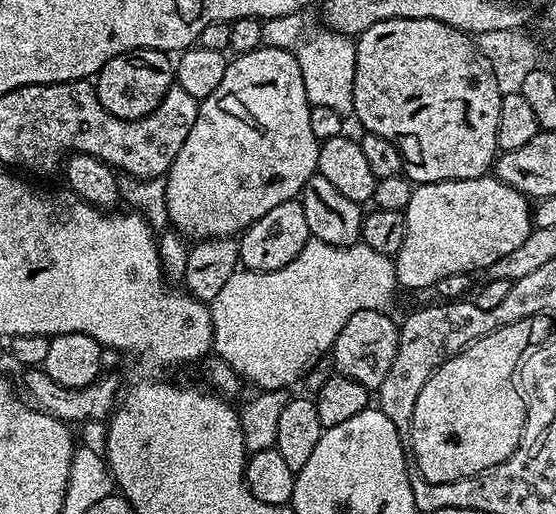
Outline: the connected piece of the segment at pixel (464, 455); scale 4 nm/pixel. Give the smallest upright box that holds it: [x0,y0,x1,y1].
[409,320,532,483]

